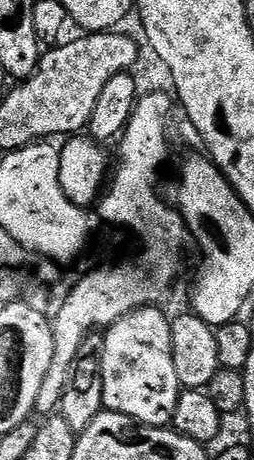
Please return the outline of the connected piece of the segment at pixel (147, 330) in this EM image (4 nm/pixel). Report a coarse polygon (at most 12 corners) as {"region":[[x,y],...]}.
{"region":[[148,305],[104,334],[104,407],[169,427],[184,387],[171,319]]}

